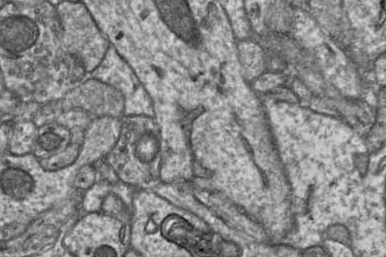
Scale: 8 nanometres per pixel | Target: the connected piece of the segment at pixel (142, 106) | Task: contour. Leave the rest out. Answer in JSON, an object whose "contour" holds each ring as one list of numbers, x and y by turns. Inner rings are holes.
{"contour":[[110,44,99,66,88,74,92,78,119,90,124,97,122,116,154,116,151,98,138,77]]}

